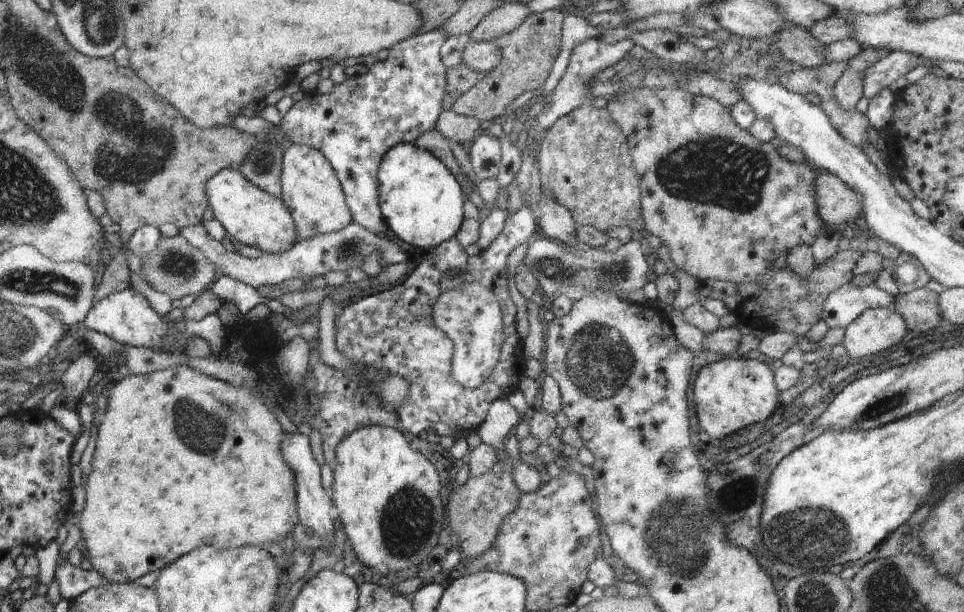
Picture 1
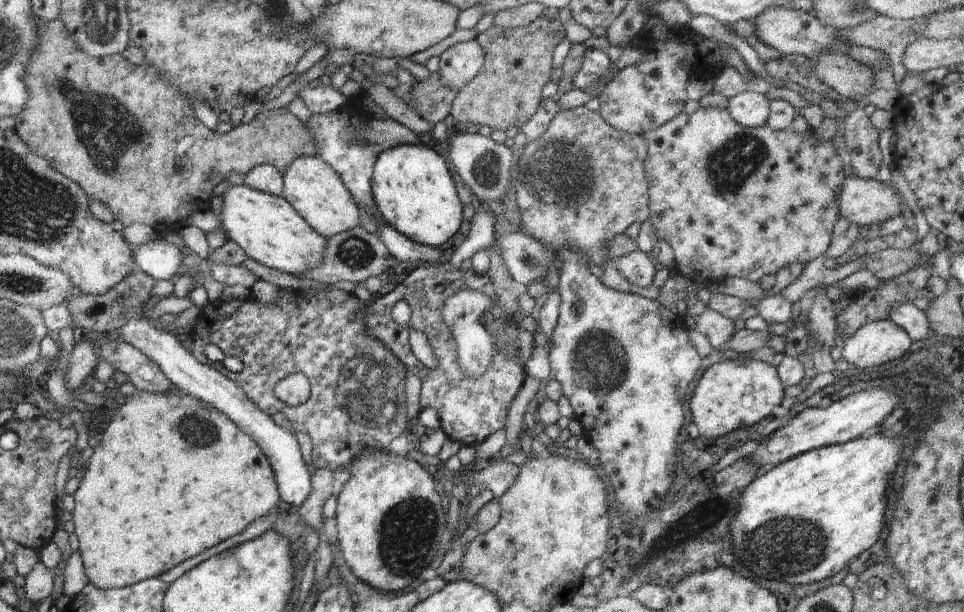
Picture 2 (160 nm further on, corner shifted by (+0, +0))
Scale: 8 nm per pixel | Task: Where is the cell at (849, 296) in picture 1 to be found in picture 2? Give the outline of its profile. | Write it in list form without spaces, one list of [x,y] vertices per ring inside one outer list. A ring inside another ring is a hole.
[[[896,302],[892,306],[892,312],[890,312],[888,318],[897,326],[902,326],[908,332],[912,342],[926,340],[926,338],[934,335],[934,332],[930,330],[930,324],[928,324],[926,316],[910,302],[906,302],[906,304]]]

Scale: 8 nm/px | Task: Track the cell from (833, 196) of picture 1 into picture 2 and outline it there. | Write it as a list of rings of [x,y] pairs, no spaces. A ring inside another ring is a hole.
[[[850,176],[842,182],[842,189],[838,192],[838,206],[840,206],[840,216],[846,218],[850,224],[857,224],[860,228],[870,228],[873,224],[885,223],[901,214],[902,198],[886,182]]]

